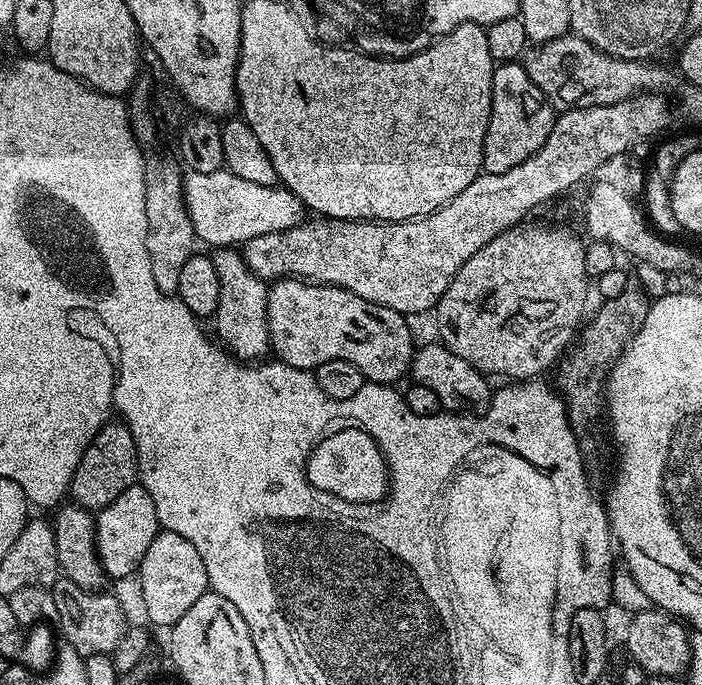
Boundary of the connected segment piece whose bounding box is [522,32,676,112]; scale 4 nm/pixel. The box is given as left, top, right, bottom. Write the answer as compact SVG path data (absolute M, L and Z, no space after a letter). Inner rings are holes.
M576 33L552 39L525 51L522 63L531 81L542 90L555 111L589 108L592 105L612 105L642 93L666 92L676 79L666 68L656 62L616 59L604 51L590 46Z

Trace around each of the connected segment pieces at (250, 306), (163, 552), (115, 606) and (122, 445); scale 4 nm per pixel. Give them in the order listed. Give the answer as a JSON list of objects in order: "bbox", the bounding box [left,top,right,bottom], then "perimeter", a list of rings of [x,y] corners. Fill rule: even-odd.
[{"bbox":[211,247,272,362],"perimeter":[[[217,247],[211,253],[214,270],[218,270],[218,310],[214,317],[219,343],[237,361],[260,362],[269,355],[272,335],[268,332],[268,289],[266,281],[256,275],[235,247]]]},{"bbox":[138,531,209,630],"perimeter":[[[159,531],[150,550],[142,558],[138,569],[140,576],[140,600],[144,603],[144,612],[148,615],[149,625],[157,624],[164,630],[171,629],[173,624],[209,591],[206,578],[206,566],[202,566],[202,554],[182,538],[182,534]],[[152,623],[152,624],[151,624]]]},{"bbox":[50,578,130,656],"perimeter":[[[58,578],[50,585],[54,598],[54,606],[58,610],[56,624],[64,635],[63,643],[74,649],[79,656],[90,654],[112,655],[112,651],[122,642],[122,634],[130,627],[128,616],[116,596],[111,596],[108,590],[93,590],[83,588],[67,578]]]},{"bbox":[70,422,138,510],"perimeter":[[[109,422],[92,437],[90,446],[82,454],[78,466],[72,475],[72,486],[70,496],[81,508],[99,510],[110,506],[122,490],[126,490],[131,484],[137,483],[138,454],[136,443],[130,434],[128,425],[123,422]]]}]

